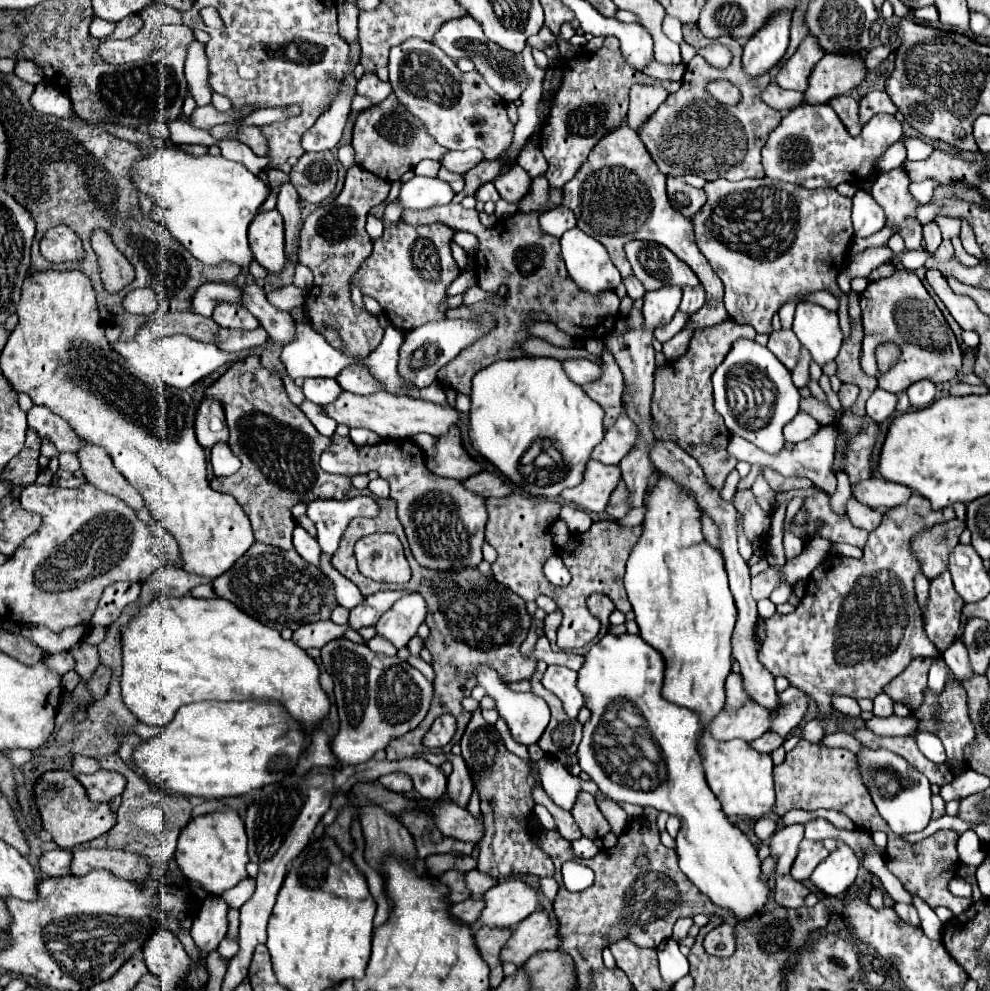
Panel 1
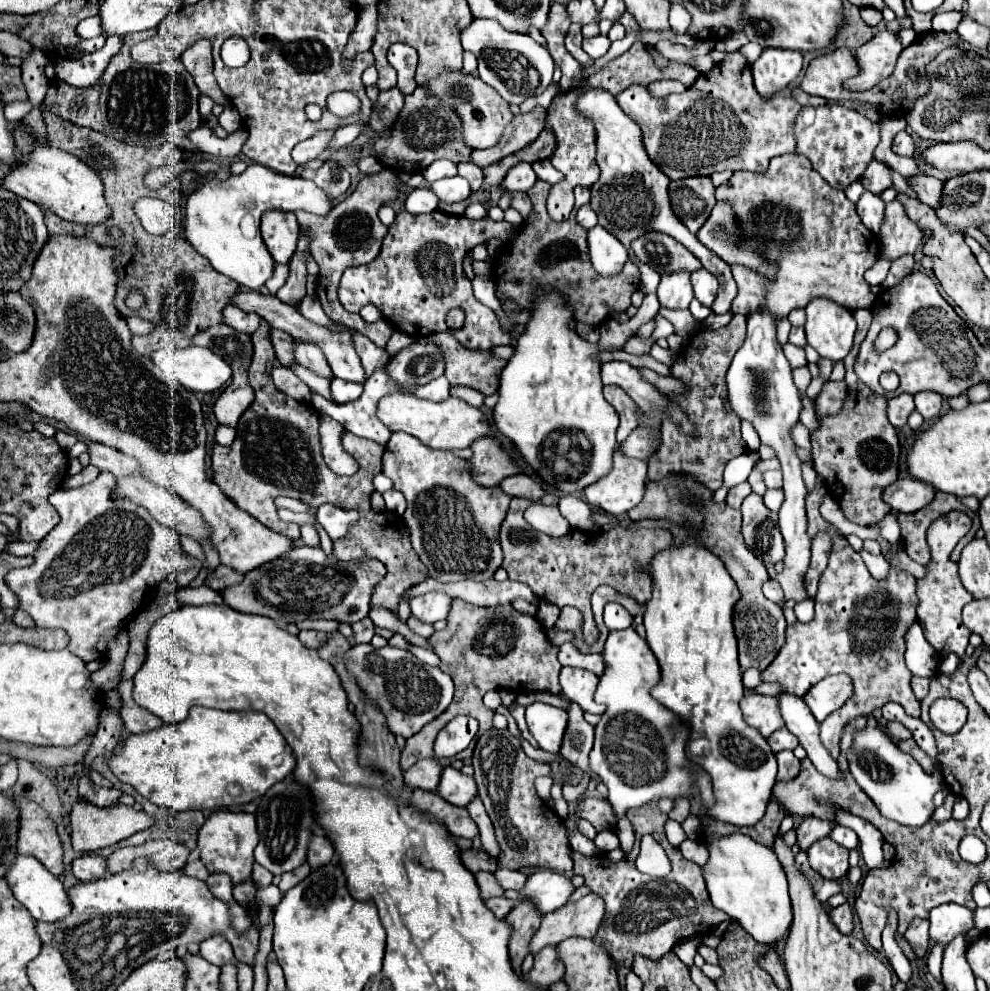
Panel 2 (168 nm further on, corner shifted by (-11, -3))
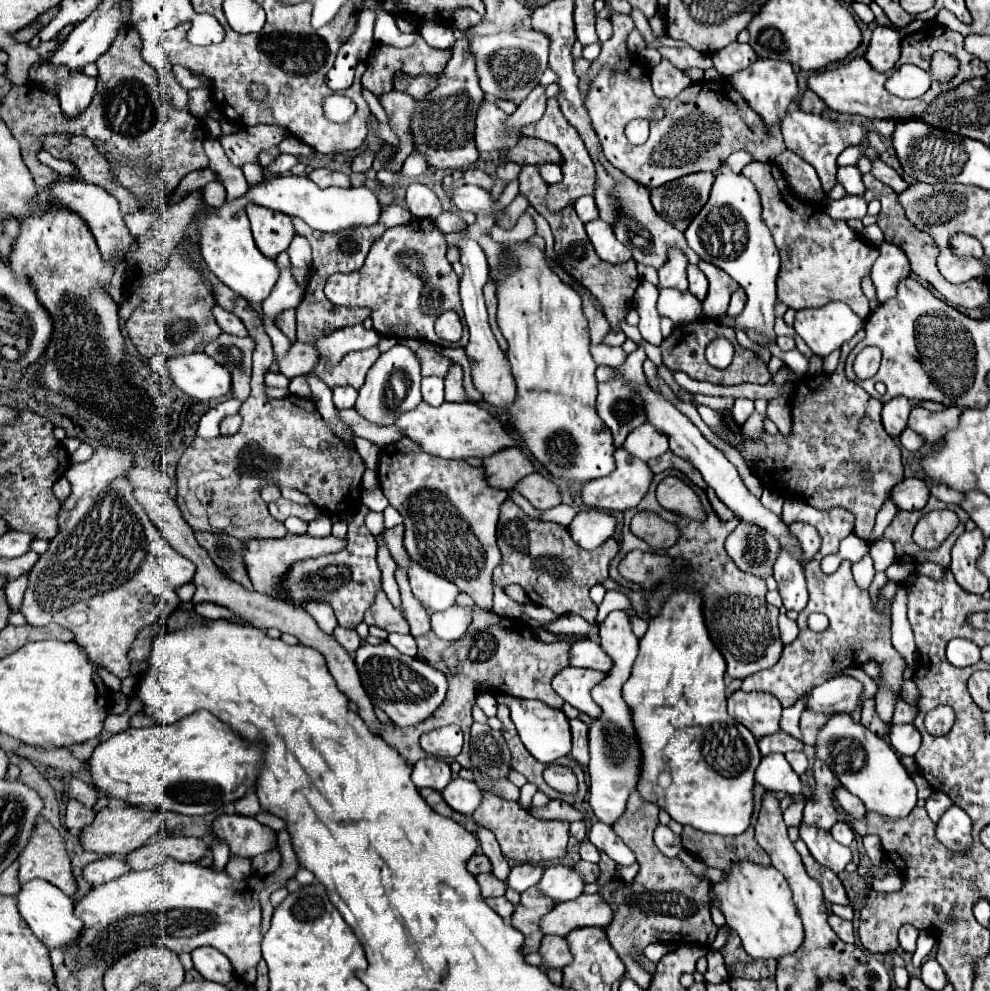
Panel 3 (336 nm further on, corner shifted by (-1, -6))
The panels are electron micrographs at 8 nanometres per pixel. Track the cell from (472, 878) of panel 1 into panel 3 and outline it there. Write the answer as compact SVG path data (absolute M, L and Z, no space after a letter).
M531 864L513 866L507 880L505 880L505 886L515 892L525 892L527 888L531 888L539 882L541 874L543 874L541 866L531 866Z

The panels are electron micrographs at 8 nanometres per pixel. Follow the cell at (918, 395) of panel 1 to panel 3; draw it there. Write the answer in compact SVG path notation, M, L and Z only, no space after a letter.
M913 406L909 414L909 426L925 438L927 444L937 444L943 440L943 434L955 428L959 422L961 408L949 406L943 412L929 412L921 406Z

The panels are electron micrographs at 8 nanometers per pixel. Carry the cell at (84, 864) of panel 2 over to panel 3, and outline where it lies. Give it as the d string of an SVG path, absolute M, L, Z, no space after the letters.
M103 856L91 864L87 864L83 868L83 878L91 884L91 886L97 886L97 884L105 884L121 874L129 872L127 870L127 864L123 862L123 858L111 858L111 856Z

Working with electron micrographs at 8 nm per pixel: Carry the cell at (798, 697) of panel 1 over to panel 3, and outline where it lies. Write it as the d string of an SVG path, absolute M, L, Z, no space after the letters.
M841 674L839 678L831 678L825 684L815 686L805 698L805 708L821 714L849 712L855 710L861 690L861 682L847 674Z

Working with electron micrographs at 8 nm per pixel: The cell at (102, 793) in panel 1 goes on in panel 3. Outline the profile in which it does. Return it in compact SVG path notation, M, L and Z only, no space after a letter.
M69 800L67 804L67 816L65 816L65 824L71 832L79 832L83 830L85 826L89 826L95 818L95 812L87 806L83 806L81 802L77 800Z

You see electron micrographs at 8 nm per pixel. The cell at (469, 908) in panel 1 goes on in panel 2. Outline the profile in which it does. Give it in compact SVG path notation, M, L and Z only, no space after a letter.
M493 897L493 899L487 899L487 907L495 913L495 917L503 919L515 907L515 901L511 901L507 897Z

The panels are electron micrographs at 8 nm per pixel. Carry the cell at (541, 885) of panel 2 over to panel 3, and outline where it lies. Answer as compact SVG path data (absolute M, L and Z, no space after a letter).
M547 866L541 880L537 882L537 890L551 898L555 904L557 902L567 902L573 900L575 896L579 896L583 892L583 880L581 876L567 866Z

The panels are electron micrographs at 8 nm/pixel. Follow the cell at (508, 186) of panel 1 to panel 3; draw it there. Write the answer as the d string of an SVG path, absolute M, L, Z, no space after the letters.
M503 162L497 166L497 178L503 182L503 184L509 184L513 180L517 180L521 174L521 166L519 164L513 164L513 162Z

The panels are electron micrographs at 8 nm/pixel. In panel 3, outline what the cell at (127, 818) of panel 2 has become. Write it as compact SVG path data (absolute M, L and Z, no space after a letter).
M111 804L103 810L97 812L93 824L81 830L81 846L87 852L97 852L97 854L121 854L125 856L127 852L143 846L149 838L153 838L163 826L163 814L157 810L137 810L135 806L121 806L121 804Z

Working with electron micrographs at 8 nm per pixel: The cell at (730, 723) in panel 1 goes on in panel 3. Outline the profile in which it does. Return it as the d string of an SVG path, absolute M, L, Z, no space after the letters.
M737 690L729 696L729 714L741 722L759 740L763 736L779 732L781 704L767 692L743 692Z

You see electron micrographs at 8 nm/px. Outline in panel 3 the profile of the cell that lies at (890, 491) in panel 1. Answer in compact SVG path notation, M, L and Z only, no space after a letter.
M907 478L897 486L893 486L889 498L899 510L907 510L907 512L921 510L929 500L929 486L925 484L925 480Z

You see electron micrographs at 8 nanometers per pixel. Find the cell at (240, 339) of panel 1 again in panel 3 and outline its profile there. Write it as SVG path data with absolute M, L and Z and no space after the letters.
M295 342L289 348L289 352L283 358L279 358L277 362L279 362L279 372L285 374L287 378L305 376L317 364L315 354L311 354L311 346L303 344L303 342Z

